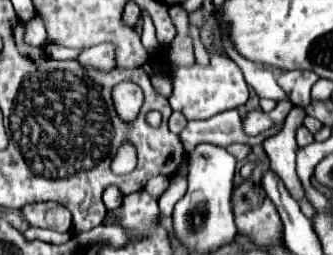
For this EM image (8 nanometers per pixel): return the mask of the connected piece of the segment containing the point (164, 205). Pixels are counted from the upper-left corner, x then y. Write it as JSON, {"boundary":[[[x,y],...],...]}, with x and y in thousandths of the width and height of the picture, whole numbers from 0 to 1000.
{"boundary":[[[529,686],[511,702],[508,737],[502,737],[495,761],[477,776],[477,824],[483,824],[483,847],[520,839],[520,808],[556,769],[562,741],[565,710],[559,690]]]}

